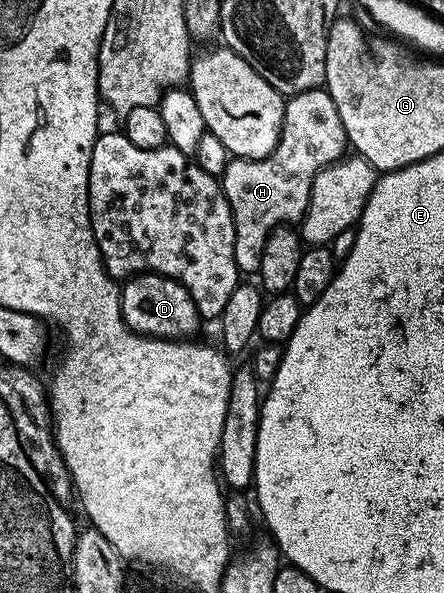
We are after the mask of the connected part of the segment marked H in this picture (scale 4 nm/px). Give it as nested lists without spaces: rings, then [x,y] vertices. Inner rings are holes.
[[[318,88],[292,95],[286,101],[281,121],[281,135],[266,158],[234,157],[225,165],[225,172],[220,175],[219,181],[221,189],[225,191],[225,199],[229,201],[229,211],[233,217],[235,264],[242,275],[256,275],[260,271],[263,260],[263,244],[267,244],[269,235],[273,233],[276,226],[297,224],[305,217],[305,209],[309,206],[309,197],[315,176],[324,166],[329,166],[342,157],[346,148],[347,139],[343,120],[339,120],[335,100],[331,100],[328,90]]]

